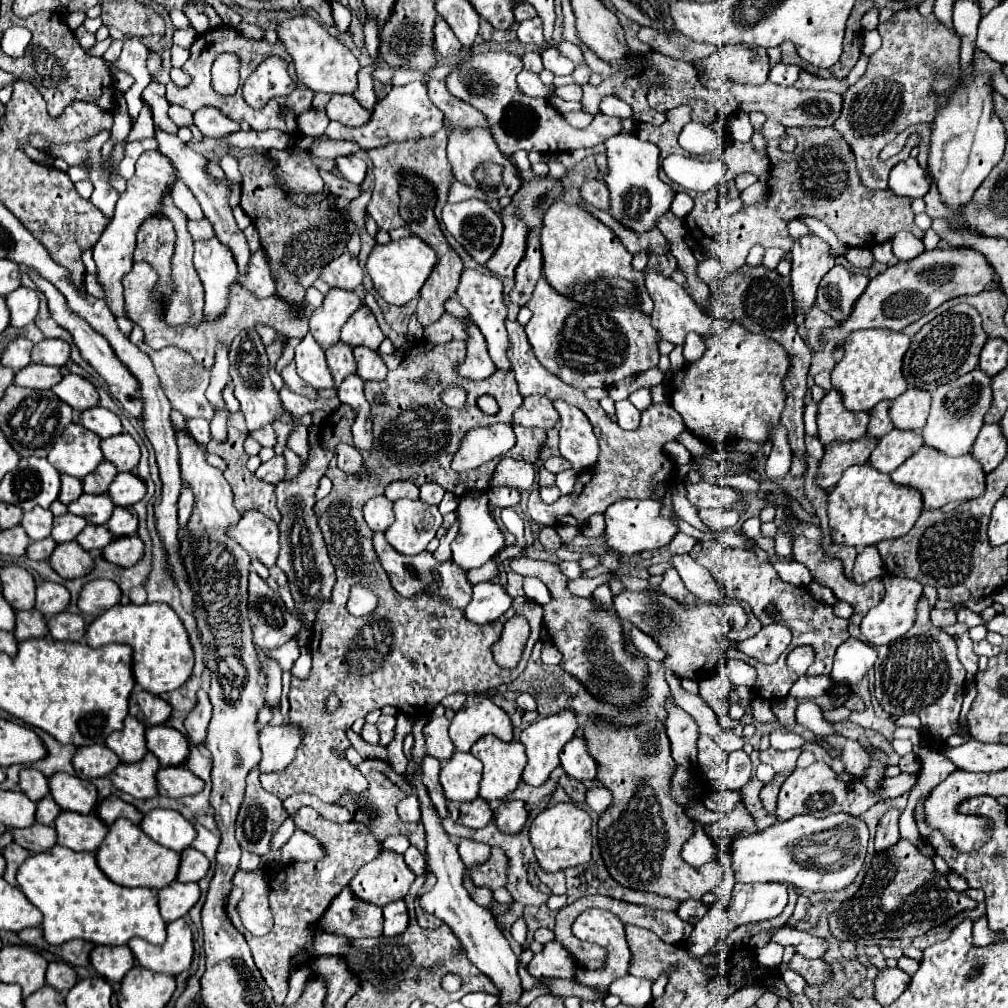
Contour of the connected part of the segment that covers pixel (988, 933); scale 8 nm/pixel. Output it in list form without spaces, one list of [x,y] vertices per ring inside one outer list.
[[[981,917],[981,919],[977,919],[975,921],[975,925],[973,925],[973,943],[975,945],[991,945],[991,943],[995,943],[997,939],[999,939],[1001,935],[997,933],[997,931],[991,931],[989,927],[987,927],[987,917]]]

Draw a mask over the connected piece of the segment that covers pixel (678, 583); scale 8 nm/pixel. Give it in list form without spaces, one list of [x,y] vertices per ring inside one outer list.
[[[671,567],[671,569],[667,569],[667,571],[663,573],[661,587],[663,587],[663,591],[665,591],[667,595],[671,595],[671,597],[673,597],[673,599],[677,599],[677,601],[697,603],[697,599],[699,599],[699,597],[695,597],[695,595],[685,587],[683,579],[679,577],[677,569],[673,569],[673,567]]]

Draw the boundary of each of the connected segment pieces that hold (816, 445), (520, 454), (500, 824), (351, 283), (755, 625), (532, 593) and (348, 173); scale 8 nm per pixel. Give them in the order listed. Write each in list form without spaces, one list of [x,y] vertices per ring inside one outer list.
[[[805,437],[805,445],[807,445],[807,453],[813,457],[813,459],[817,459],[817,461],[821,461],[823,459],[823,455],[825,455],[825,447],[823,447],[823,443],[819,443],[819,439],[817,437]]]
[[[513,427],[517,435],[517,443],[513,447],[513,459],[521,459],[527,463],[535,463],[539,457],[539,449],[547,443],[545,429],[527,429],[527,427]]]
[[[501,801],[495,805],[493,813],[495,813],[497,829],[507,835],[519,833],[529,819],[529,811],[523,801]]]
[[[343,253],[341,257],[333,259],[321,273],[321,279],[329,287],[343,287],[343,289],[357,289],[363,281],[359,257],[351,253]]]
[[[749,608],[749,611],[747,612],[750,623],[747,623],[746,626],[742,630],[731,630],[732,632],[729,632],[727,637],[731,640],[735,641],[741,641],[748,639],[758,633],[760,629],[762,628],[761,622],[754,616],[753,612]]]
[[[525,577],[525,597],[531,599],[533,603],[541,603],[541,605],[547,605],[551,601],[551,593],[549,589],[535,577]]]
[[[337,157],[337,169],[345,179],[349,179],[355,185],[361,185],[361,181],[365,179],[367,165],[359,157]]]

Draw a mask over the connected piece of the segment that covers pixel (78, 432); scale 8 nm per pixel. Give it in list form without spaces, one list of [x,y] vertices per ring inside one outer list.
[[[71,421],[63,435],[55,441],[47,459],[59,473],[83,479],[105,461],[101,437],[85,427],[79,427],[77,421]]]

